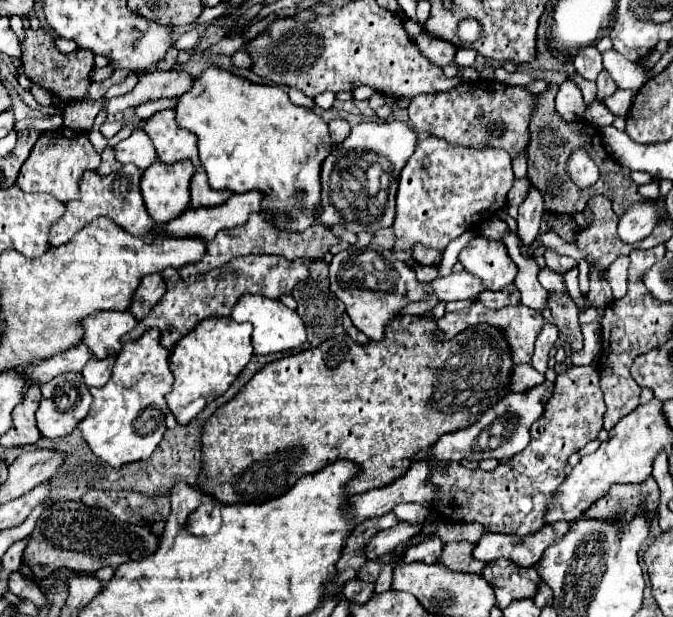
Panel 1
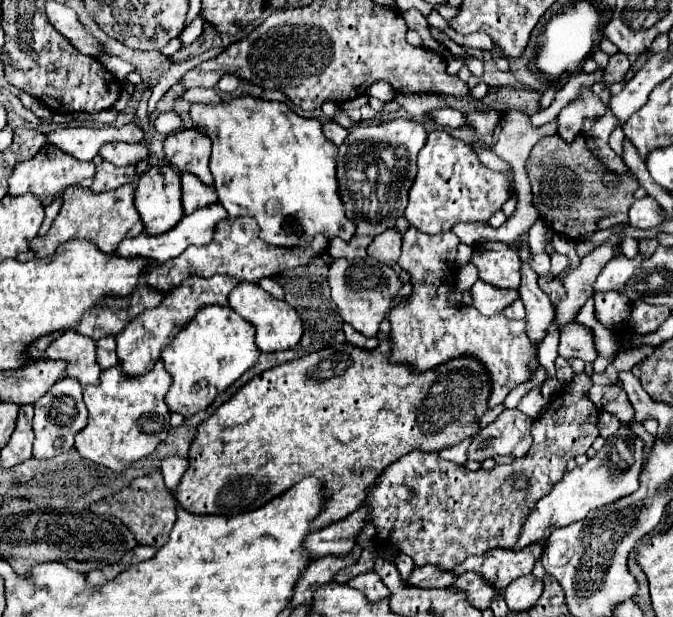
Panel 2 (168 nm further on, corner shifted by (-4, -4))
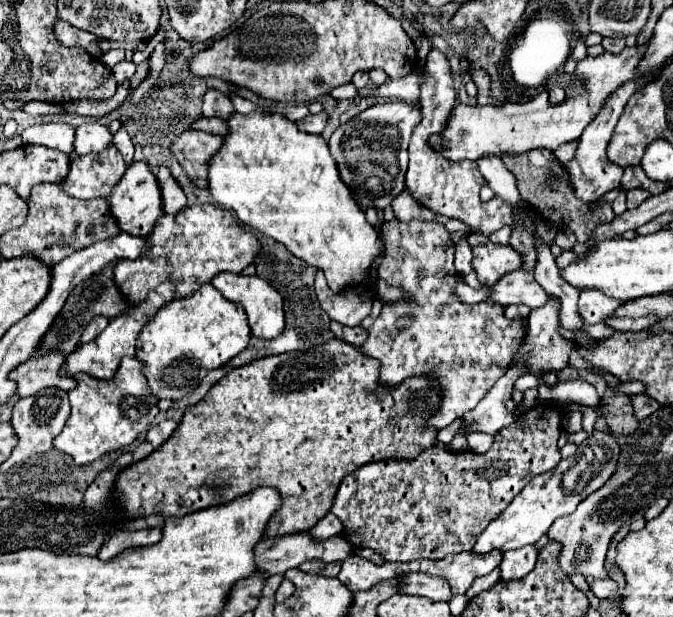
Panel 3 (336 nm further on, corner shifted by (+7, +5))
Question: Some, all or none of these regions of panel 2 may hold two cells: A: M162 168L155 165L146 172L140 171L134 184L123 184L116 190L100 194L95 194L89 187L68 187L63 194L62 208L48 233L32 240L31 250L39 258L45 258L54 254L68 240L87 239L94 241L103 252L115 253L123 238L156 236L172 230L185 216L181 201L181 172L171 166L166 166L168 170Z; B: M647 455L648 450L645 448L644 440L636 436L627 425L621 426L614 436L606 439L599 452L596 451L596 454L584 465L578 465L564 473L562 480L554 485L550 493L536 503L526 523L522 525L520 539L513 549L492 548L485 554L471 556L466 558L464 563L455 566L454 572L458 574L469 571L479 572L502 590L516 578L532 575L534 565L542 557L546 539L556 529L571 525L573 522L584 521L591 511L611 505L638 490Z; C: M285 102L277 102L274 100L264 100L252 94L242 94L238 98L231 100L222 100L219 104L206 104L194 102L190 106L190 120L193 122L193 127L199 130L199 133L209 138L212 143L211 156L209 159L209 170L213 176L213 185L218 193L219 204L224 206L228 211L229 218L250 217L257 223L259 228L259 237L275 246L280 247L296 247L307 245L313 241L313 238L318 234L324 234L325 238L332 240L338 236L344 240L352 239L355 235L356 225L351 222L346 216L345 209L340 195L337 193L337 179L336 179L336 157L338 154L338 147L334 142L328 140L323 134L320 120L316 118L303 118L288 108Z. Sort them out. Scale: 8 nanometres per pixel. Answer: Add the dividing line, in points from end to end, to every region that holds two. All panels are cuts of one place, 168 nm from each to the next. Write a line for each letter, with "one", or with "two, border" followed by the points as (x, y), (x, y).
A: two, border (134, 184), (133, 203), (147, 234)
B: two, border (544, 541), (535, 541), (520, 549), (512, 549)
C: one

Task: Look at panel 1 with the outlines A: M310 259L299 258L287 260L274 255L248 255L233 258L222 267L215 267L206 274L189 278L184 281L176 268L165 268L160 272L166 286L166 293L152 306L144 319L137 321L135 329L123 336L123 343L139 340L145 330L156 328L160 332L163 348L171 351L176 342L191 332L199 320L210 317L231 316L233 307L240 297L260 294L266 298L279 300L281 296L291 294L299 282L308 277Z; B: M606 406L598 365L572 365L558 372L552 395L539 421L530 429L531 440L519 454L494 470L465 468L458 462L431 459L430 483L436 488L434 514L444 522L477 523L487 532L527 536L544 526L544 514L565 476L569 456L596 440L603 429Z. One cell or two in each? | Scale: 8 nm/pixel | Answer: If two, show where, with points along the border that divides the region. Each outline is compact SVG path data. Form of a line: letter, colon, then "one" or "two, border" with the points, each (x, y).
A: one
B: one

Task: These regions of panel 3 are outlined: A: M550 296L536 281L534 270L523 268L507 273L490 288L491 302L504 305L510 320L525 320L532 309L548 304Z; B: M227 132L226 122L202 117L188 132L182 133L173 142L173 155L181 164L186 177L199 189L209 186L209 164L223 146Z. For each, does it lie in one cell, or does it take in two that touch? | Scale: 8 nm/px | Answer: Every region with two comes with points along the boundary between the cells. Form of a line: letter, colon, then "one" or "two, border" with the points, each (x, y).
A: two, border (505, 307), (512, 303), (522, 303), (531, 310)
B: two, border (193, 127), (219, 134), (223, 137)

